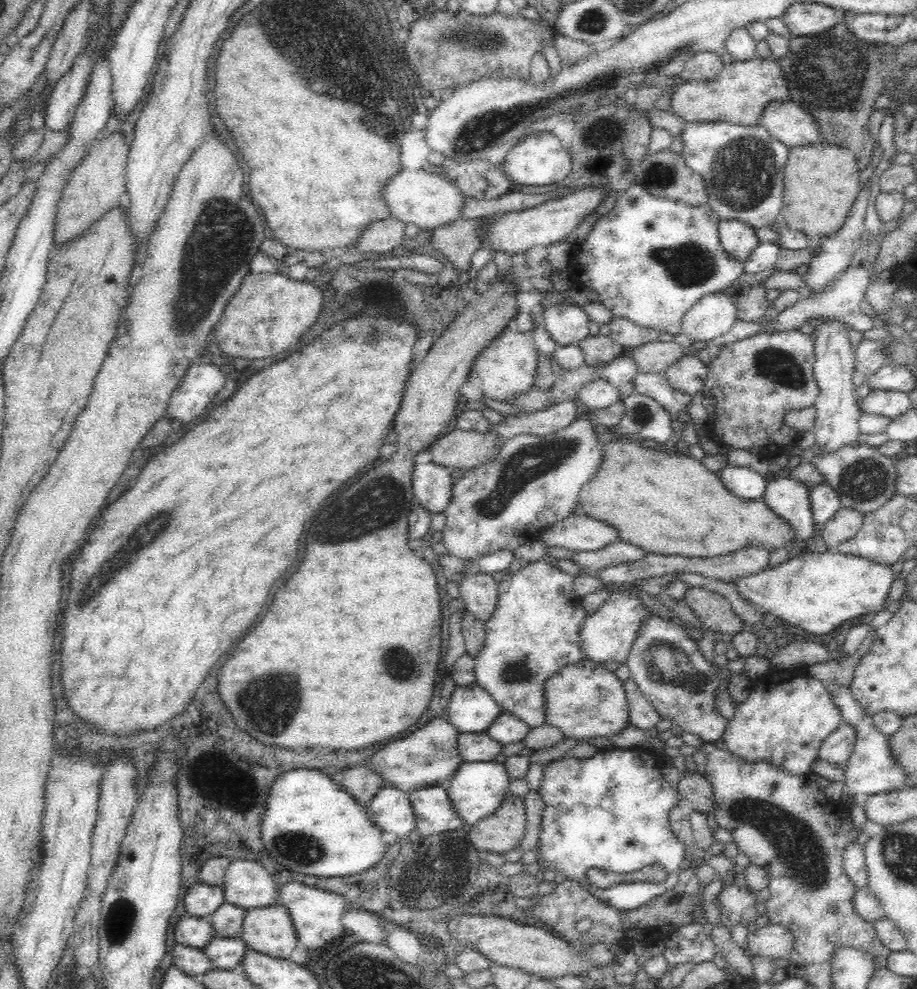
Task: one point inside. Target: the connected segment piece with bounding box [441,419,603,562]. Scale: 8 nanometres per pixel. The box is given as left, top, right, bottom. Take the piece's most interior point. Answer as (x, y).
(534, 481)

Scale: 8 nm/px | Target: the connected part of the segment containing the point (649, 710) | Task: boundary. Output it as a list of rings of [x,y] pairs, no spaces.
[[[629,681],[625,684],[624,691],[629,707],[629,724],[642,731],[657,726],[660,715],[641,694],[637,684]]]

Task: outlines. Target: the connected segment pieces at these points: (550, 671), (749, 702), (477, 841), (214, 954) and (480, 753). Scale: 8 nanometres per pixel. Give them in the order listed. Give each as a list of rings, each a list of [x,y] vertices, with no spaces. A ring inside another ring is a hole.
[[[542,560],[528,564],[513,575],[506,574],[499,582],[496,608],[483,621],[486,637],[481,650],[473,657],[475,684],[490,693],[493,702],[502,713],[512,714],[530,728],[546,722],[546,696],[544,687],[553,675],[567,666],[576,665],[585,659],[580,646],[580,624],[587,613],[581,605],[574,586],[575,577]]]
[[[792,676],[788,680],[764,680],[760,682],[741,704],[736,704],[734,716],[728,720],[722,742],[729,753],[745,761],[764,761],[782,767],[792,775],[807,775],[812,763],[818,759],[820,744],[842,724],[841,712],[833,702],[831,692],[816,678]]]
[[[507,792],[492,814],[468,828],[470,842],[476,846],[476,850],[508,852],[520,844],[527,823],[523,797]]]
[[[212,937],[212,940],[202,948],[204,955],[210,960],[212,969],[236,971],[238,962],[247,951],[247,946],[238,937]]]
[[[461,732],[456,736],[456,747],[460,752],[462,762],[491,761],[494,756],[501,754],[502,743],[482,733]]]

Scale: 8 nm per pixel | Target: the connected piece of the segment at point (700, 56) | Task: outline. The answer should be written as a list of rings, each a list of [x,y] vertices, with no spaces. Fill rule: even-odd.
[[[704,50],[684,62],[684,66],[678,74],[678,80],[710,80],[723,71],[724,65],[725,63],[716,52]]]

